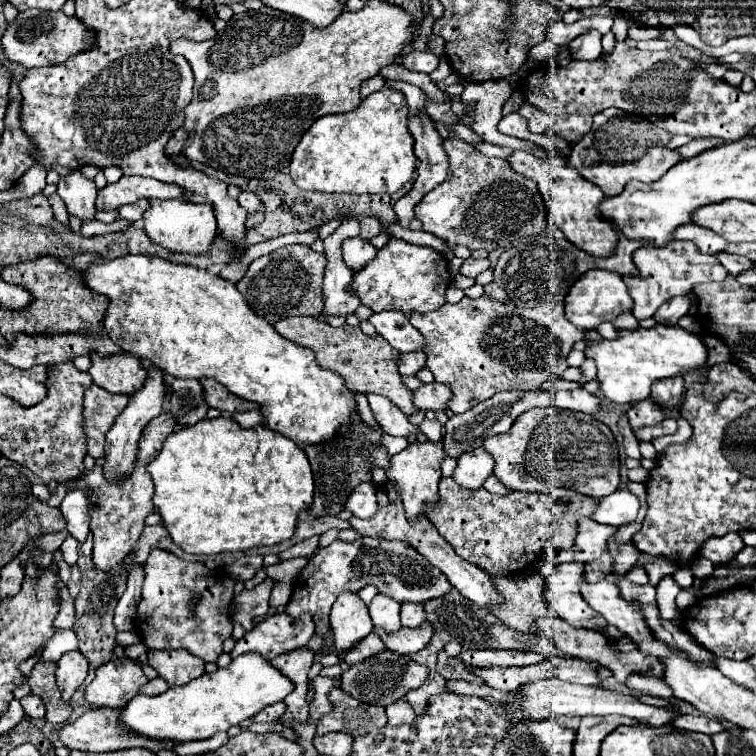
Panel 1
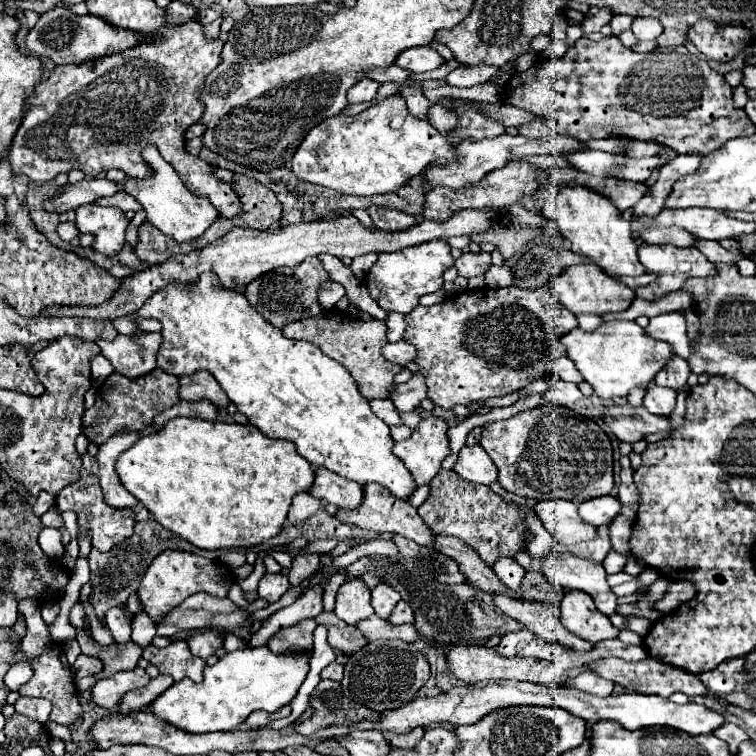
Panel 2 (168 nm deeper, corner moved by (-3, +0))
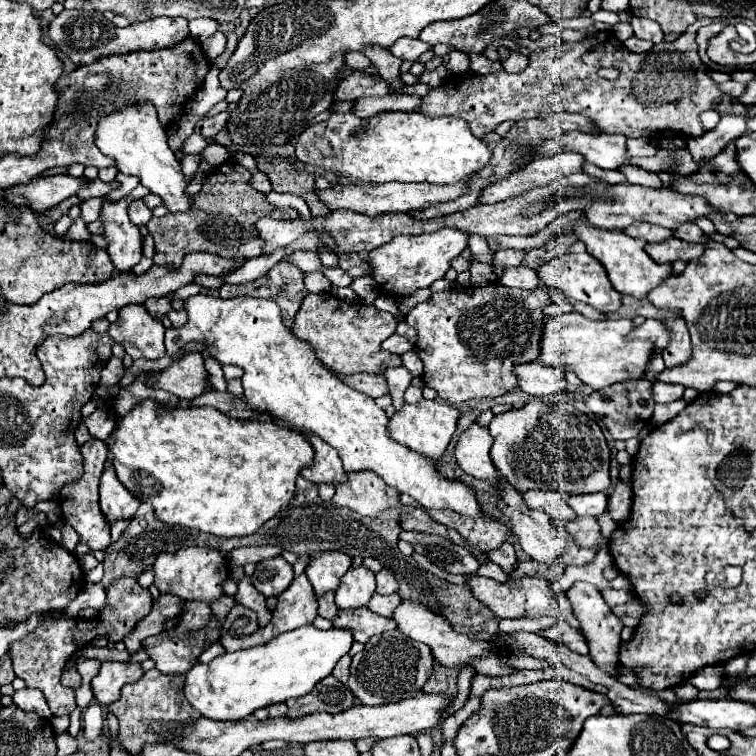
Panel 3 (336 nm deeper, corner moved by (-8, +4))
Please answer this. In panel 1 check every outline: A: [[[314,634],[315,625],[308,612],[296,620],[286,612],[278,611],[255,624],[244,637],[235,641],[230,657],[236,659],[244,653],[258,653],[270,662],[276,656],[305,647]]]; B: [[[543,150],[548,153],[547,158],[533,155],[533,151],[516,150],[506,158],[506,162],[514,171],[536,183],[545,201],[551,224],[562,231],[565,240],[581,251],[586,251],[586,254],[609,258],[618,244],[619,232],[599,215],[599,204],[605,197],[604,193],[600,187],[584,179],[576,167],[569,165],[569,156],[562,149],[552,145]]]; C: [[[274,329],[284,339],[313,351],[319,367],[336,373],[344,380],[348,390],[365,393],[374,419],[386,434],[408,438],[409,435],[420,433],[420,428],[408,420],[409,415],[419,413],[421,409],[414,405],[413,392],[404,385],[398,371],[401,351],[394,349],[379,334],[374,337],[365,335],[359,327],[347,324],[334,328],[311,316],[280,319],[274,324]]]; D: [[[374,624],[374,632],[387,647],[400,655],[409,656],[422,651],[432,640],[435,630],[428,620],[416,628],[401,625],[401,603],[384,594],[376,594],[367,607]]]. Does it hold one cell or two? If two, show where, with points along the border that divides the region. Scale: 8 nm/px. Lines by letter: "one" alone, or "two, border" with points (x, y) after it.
A: one
B: one
C: two, border (366, 394), (373, 392), (386, 397), (407, 416)
D: two, border (402, 627), (394, 632), (375, 628)

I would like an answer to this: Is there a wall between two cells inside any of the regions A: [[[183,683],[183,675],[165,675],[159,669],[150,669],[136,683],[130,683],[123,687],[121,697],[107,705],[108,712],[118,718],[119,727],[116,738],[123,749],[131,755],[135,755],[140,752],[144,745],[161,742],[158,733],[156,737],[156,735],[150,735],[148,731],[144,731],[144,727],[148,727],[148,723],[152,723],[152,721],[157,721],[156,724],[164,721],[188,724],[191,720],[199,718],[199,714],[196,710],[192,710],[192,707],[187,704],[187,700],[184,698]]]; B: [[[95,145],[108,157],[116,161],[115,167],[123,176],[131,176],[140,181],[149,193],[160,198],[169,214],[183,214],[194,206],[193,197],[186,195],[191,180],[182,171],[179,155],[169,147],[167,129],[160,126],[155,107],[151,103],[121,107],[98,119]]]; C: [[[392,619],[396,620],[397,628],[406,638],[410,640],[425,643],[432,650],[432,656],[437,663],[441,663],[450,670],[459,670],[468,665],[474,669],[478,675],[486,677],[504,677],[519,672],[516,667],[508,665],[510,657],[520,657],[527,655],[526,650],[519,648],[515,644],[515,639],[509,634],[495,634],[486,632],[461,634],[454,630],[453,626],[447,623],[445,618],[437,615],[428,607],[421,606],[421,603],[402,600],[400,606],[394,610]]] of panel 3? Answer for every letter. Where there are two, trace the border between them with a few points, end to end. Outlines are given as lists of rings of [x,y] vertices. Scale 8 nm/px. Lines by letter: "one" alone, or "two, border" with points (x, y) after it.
A: one
B: one
C: one

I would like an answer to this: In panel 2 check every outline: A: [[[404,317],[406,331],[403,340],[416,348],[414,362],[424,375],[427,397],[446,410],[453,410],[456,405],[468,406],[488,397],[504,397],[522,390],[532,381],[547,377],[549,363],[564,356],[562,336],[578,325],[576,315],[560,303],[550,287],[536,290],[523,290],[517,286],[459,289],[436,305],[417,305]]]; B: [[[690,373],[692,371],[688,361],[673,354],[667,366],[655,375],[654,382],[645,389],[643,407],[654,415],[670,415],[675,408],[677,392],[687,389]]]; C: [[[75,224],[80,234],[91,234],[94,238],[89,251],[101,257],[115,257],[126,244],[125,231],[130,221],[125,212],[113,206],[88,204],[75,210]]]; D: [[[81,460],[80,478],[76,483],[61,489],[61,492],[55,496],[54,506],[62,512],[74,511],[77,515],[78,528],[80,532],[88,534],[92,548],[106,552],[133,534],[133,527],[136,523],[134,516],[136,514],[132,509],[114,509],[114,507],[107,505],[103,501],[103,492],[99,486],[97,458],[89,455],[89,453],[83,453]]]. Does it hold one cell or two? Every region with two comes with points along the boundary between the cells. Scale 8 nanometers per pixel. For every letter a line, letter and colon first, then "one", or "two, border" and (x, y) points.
A: one
B: two, border (653, 382), (661, 386), (670, 386), (677, 391)
C: one
D: one

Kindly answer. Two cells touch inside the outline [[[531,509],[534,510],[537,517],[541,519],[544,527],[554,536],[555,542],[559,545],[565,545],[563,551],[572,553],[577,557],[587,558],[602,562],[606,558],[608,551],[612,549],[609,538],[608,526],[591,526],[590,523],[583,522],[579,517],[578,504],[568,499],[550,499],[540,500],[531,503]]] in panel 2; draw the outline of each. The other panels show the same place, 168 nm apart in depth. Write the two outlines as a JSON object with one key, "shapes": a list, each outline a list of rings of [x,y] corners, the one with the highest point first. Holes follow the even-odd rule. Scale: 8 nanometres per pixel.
{"shapes":[[[[568,499],[540,500],[531,503],[537,517],[554,536],[559,545],[574,545],[590,542],[596,535],[596,527],[583,522],[579,517],[578,504]]],[[[597,526],[595,538],[590,540],[590,542],[582,542],[570,546],[565,545],[563,547],[563,551],[598,562],[604,561],[610,549],[612,549],[612,545],[608,526]]]]}

